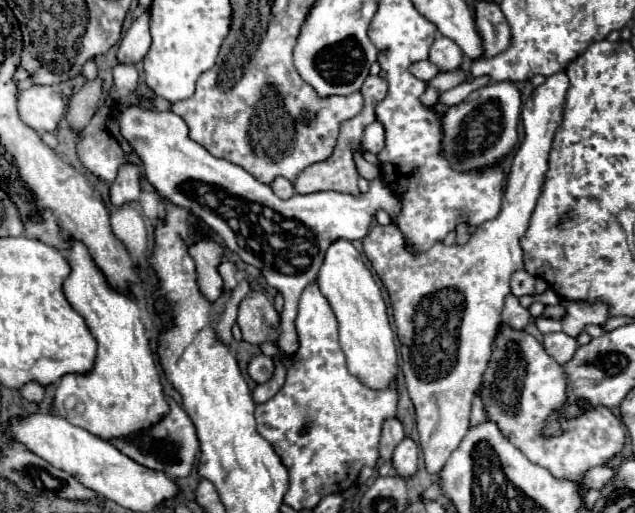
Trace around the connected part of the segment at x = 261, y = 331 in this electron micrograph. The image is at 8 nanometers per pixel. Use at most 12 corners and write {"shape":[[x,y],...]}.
{"shape":[[260,291],[240,303],[238,325],[252,345],[278,343],[280,313]]}

